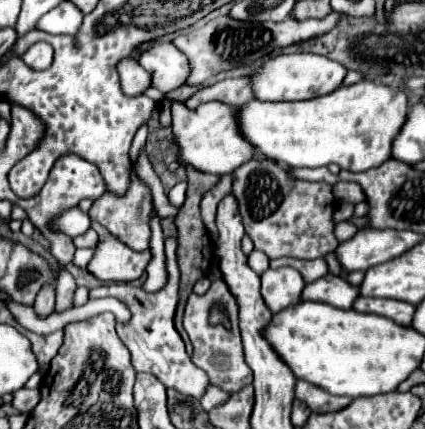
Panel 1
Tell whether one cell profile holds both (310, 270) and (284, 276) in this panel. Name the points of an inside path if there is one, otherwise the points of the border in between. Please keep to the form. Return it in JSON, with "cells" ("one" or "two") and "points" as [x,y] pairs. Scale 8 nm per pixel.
{"cells":"two","points":[[270,268],[279,269],[279,267],[294,267],[295,269],[297,269],[297,271],[299,271],[299,273],[301,273],[306,284]]}

